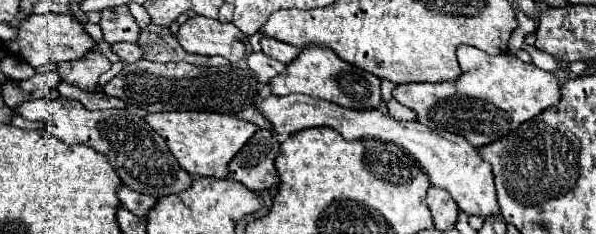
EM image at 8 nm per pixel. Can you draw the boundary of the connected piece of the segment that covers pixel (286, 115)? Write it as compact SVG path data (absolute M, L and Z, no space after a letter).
M289 94L289 96L269 96L261 100L257 112L267 118L277 134L295 134L305 128L313 126L329 126L345 136L345 140L359 140L359 138L375 138L397 144L403 152L411 154L421 170L429 176L433 186L445 188L451 198L457 202L461 210L467 214L479 214L483 218L491 214L499 214L499 204L495 196L495 182L493 172L487 162L479 156L477 148L469 144L463 136L447 132L447 130L433 130L423 126L421 122L399 122L381 110L349 110L327 100L303 96L303 94Z

